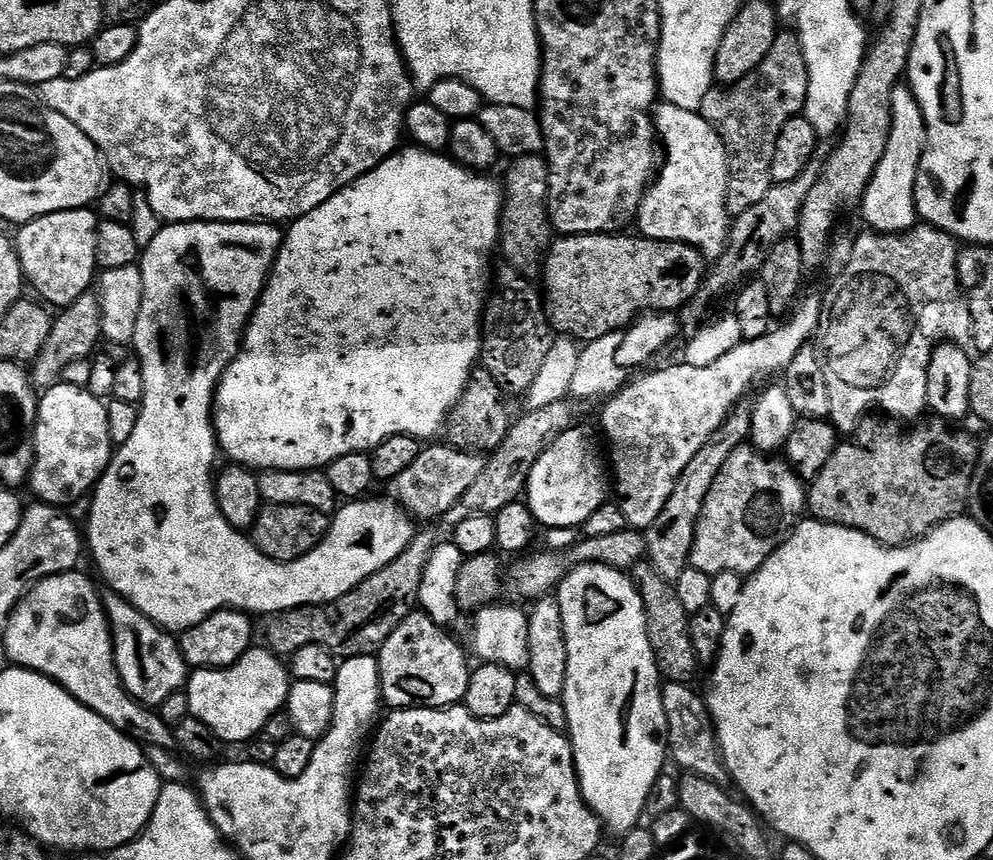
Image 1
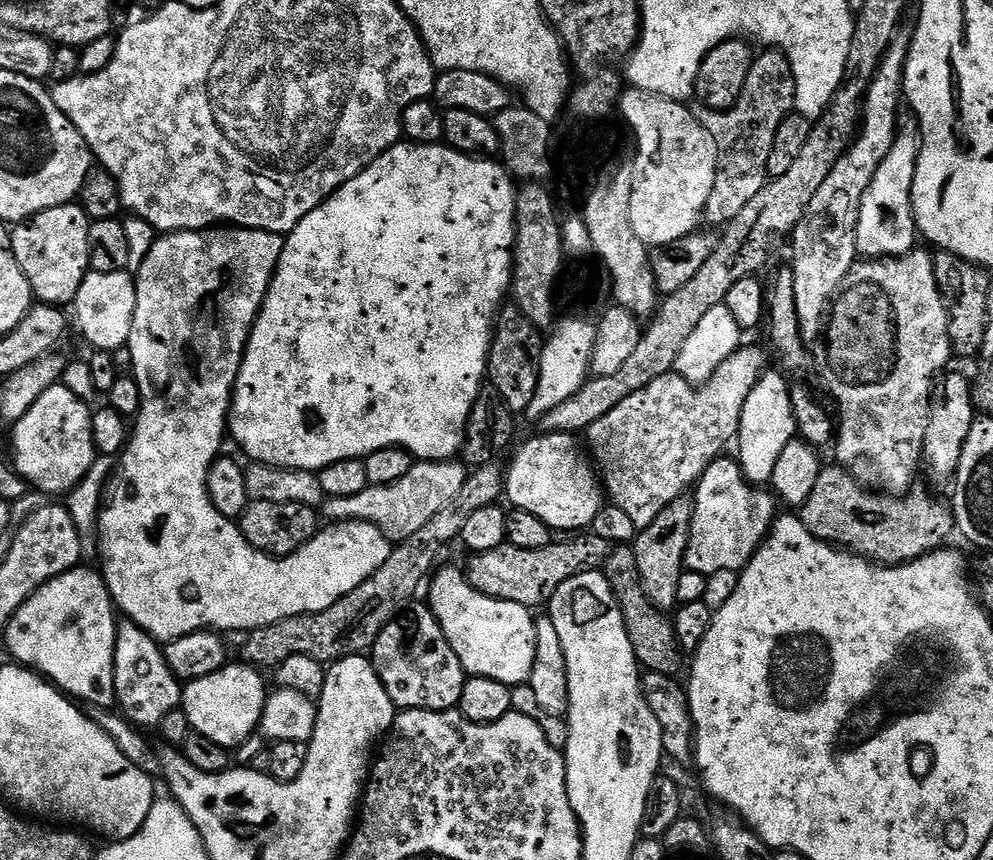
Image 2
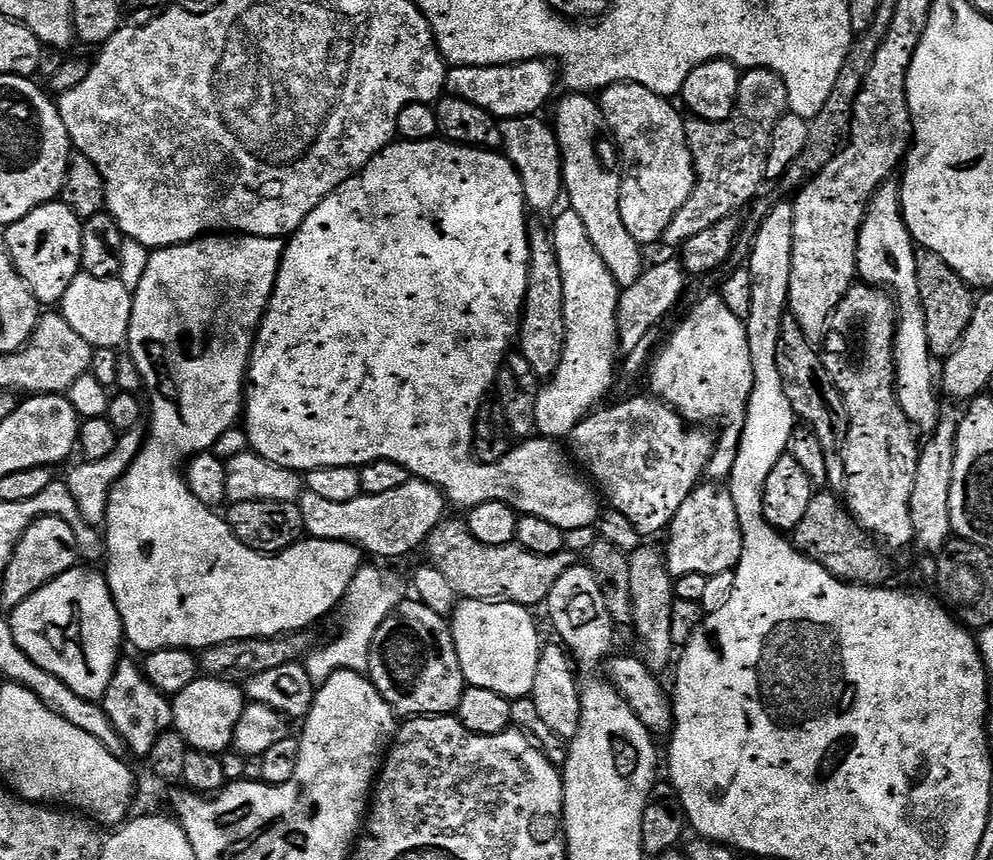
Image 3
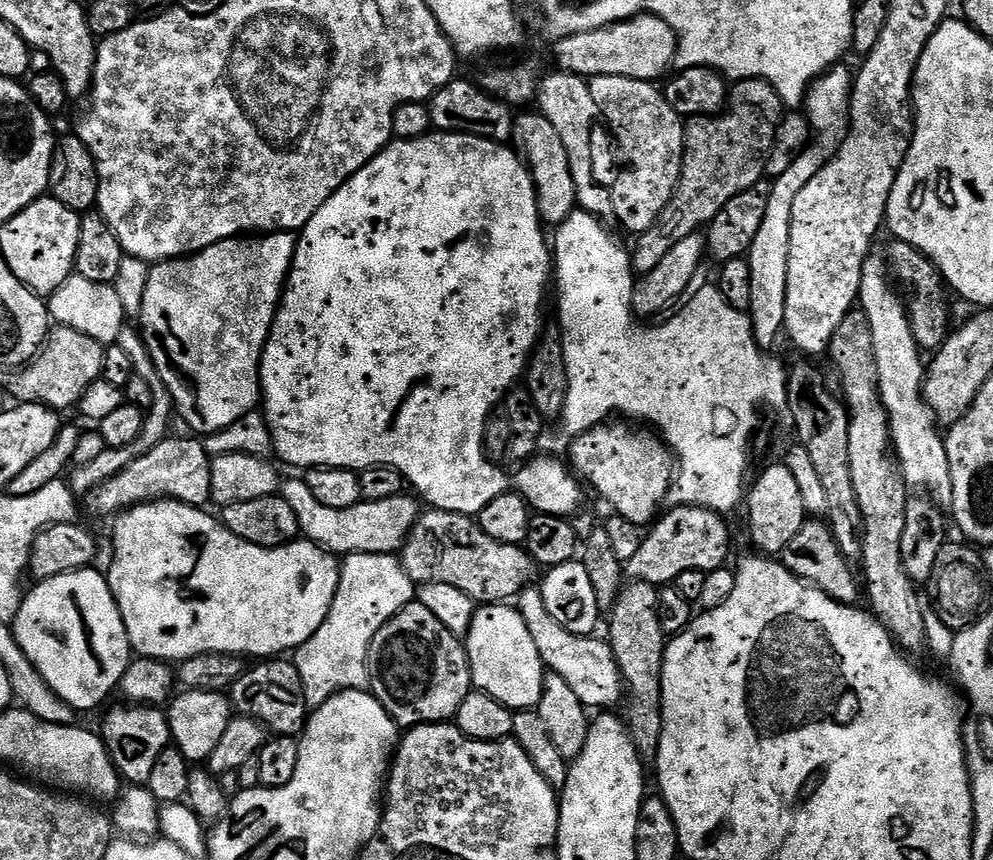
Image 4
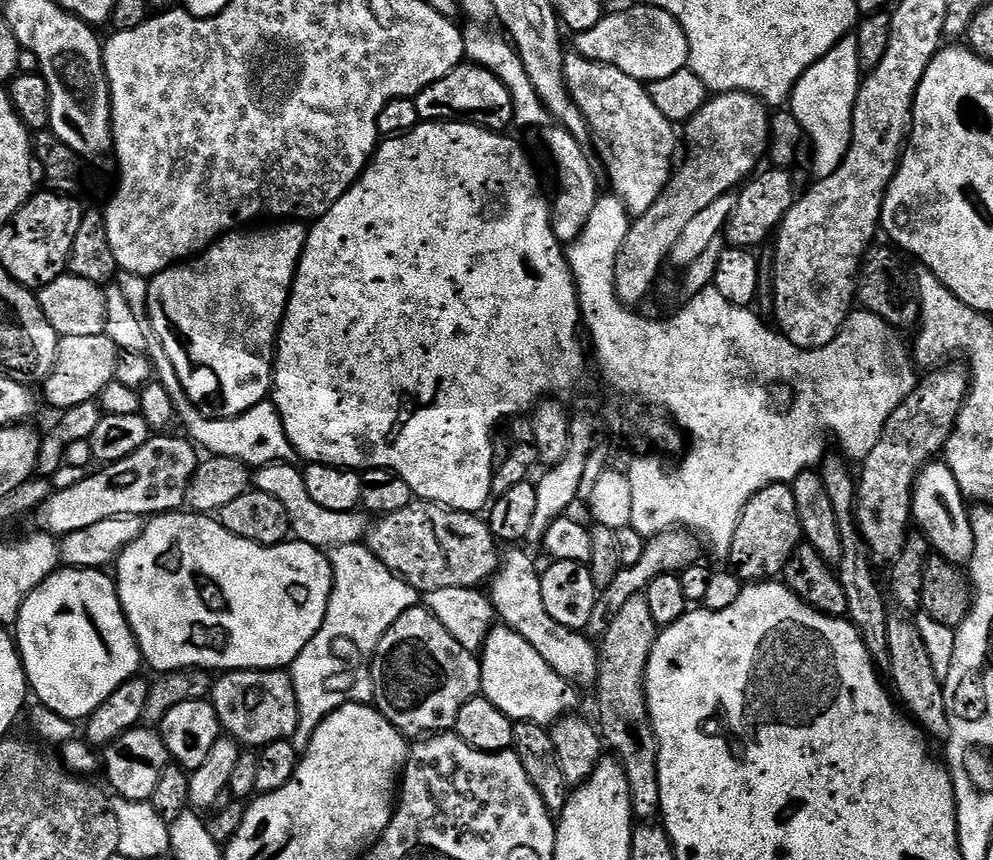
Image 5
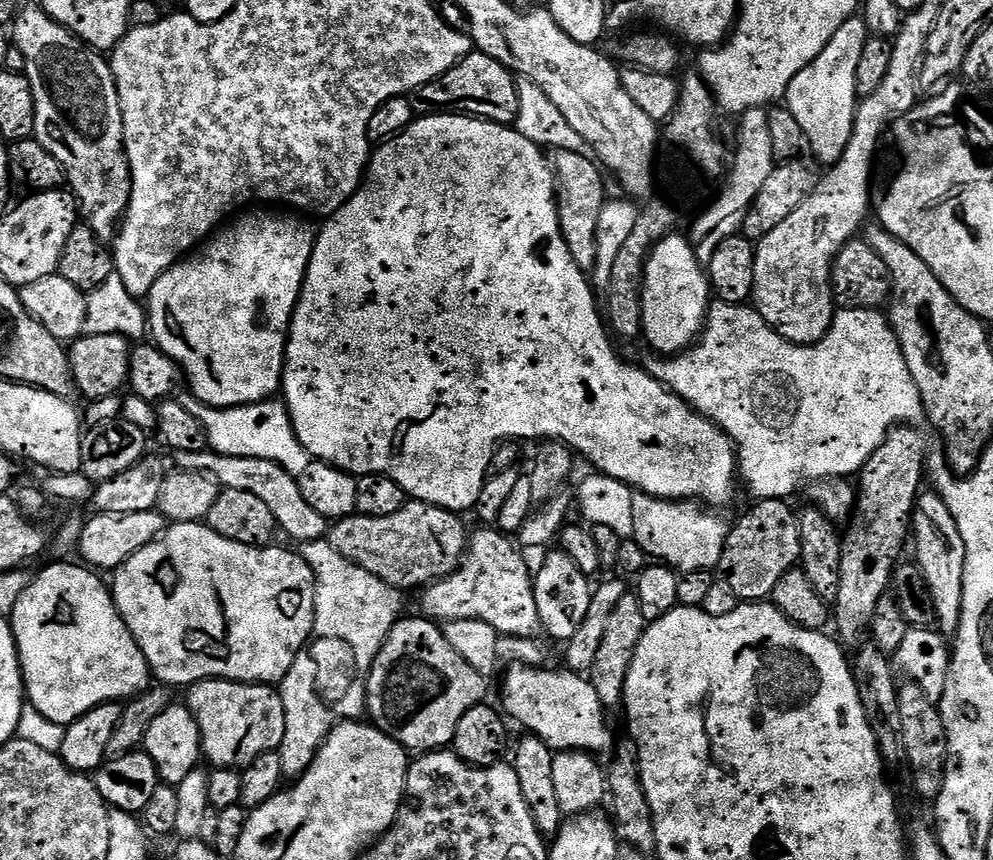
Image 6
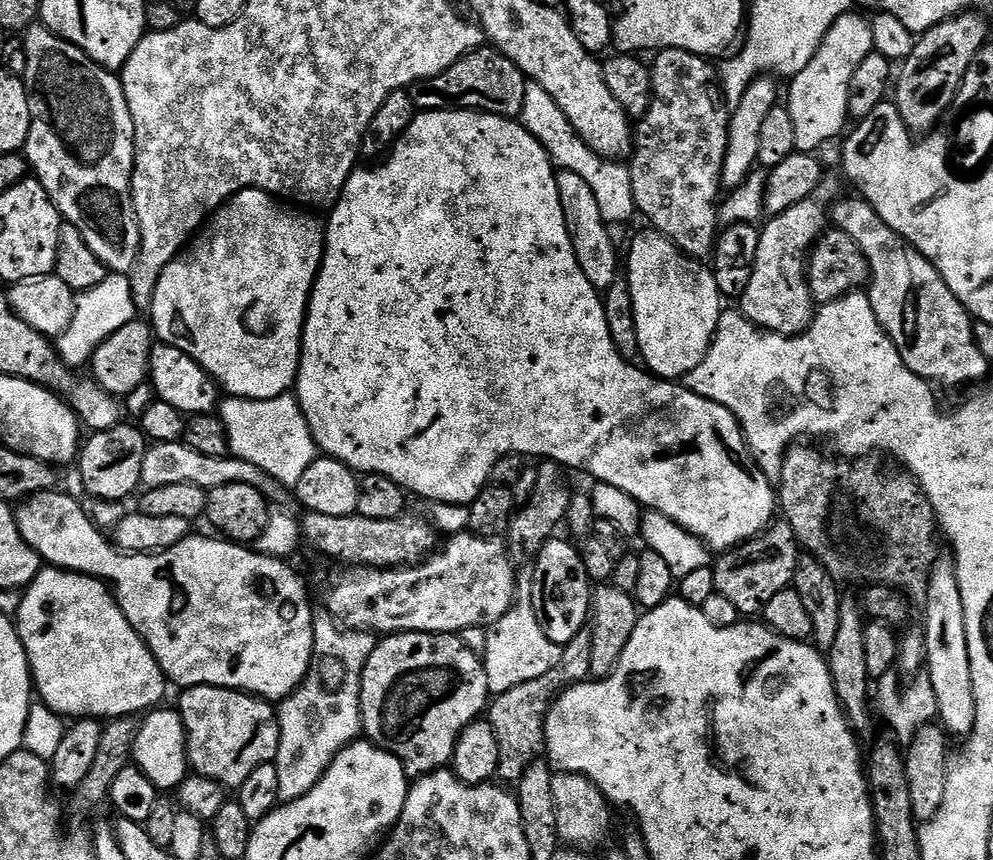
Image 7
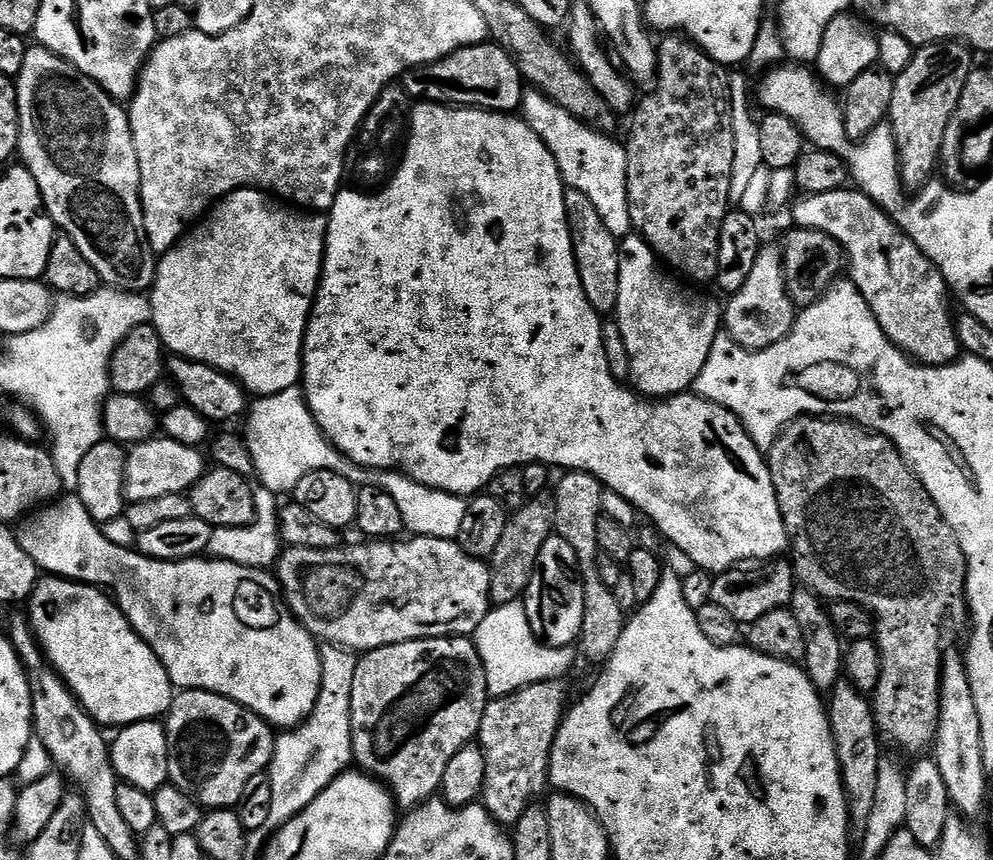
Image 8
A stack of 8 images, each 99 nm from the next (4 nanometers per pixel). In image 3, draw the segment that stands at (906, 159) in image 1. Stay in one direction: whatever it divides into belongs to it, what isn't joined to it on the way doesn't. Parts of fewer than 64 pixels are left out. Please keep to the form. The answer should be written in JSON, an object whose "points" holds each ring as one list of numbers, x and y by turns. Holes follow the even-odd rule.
{"points":[[895,179,888,180,872,196,860,226,856,247,856,275,865,284,887,290,896,301,896,341,892,347,896,359,896,397,912,427,921,433,932,434,940,420,942,405,936,397,938,372,932,369,934,357,928,345,926,314,922,310,918,290,917,251,917,245,902,214,900,184]]}

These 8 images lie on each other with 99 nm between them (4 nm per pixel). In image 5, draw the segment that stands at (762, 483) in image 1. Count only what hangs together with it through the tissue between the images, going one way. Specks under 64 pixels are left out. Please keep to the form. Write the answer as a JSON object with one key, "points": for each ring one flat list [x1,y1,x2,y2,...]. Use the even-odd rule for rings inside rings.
{"points":[[671,528,668,532,651,537,644,545,642,558,638,558,638,562,634,562,634,566,621,567,614,582,610,582,610,586,599,589,594,610,590,610,587,635,592,638,603,638,606,630,610,630,610,622,614,622,618,610,622,610,622,606,626,606,629,598,641,595,648,584,654,582,654,578,667,572,679,574,691,564,697,563,701,559,700,548,702,549,700,537,683,528]]}

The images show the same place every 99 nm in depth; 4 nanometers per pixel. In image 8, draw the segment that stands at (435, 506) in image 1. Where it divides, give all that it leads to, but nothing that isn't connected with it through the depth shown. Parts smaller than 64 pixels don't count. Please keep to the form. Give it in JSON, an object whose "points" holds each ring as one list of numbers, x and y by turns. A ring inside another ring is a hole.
{"points":[[167,438,144,440,141,444,131,445,127,453,124,499,128,504,150,502,150,498,162,498,166,494,187,493,206,471,206,456,200,448,182,446,182,442]]}

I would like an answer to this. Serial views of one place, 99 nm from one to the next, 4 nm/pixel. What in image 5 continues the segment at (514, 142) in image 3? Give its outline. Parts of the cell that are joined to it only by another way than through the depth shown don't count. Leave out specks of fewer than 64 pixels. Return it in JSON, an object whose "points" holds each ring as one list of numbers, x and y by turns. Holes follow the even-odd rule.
{"points":[[548,126,543,129,544,148,556,167,556,176,560,179,560,189,556,192,556,201,550,204,552,213,552,229,560,239,561,244,567,246,575,242,582,234,590,214,594,214,596,203,602,199,600,184,596,181,596,172,592,169,592,160,587,156,585,145,579,144,564,128]]}

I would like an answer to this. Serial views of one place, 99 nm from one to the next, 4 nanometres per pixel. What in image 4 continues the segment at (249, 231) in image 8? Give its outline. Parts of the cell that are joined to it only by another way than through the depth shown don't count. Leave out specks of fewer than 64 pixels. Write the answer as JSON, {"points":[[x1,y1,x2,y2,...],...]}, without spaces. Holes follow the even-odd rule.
{"points":[[270,232,267,234,244,234,239,238,223,240,206,250,183,257,179,260,166,260,151,265,148,272,148,281,144,284,144,293,140,296,140,324,138,331,144,338,144,345,158,370,162,374,162,382,166,382,166,390,172,396,172,404,176,412,193,428,201,437,207,438,213,432,221,432,234,422,253,411,261,403,260,390,260,359,264,353,264,347,268,344,268,335,272,329,272,323,276,317,276,310,280,306,280,297,288,283,288,273,292,270,292,259,296,253,297,233,294,232]]}

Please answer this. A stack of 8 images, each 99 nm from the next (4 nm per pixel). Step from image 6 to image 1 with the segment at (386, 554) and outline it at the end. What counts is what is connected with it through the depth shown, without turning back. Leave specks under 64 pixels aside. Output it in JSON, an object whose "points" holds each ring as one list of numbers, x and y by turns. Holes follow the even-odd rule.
{"points":[[632,527,623,528,618,534,606,534,603,538,590,538,584,536,570,548,564,551,543,550,544,552,529,551,521,555,512,564,512,569,507,569,506,576,512,579,512,584,516,587,516,592,520,596,525,596,528,602,535,602,542,596,547,596,553,590,559,589,568,573,577,564,587,564,595,562,598,564,608,564,611,568,621,570,631,570,641,563,648,555,648,547,644,541,644,532,637,531]]}

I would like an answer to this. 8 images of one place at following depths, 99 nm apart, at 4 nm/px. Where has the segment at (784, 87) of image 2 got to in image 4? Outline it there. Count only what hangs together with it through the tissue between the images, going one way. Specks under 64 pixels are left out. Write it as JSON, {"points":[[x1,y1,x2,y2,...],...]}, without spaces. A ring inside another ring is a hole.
{"points":[[748,79,737,81,731,87,726,106,723,114,714,117,691,116,685,121,683,174,676,192,663,208,654,226,646,232,639,233,635,239,637,242,632,246,630,254,635,273,644,275,654,270,658,263,666,258,666,254,675,243,682,242,682,239,688,238,694,232,700,232,711,224,713,218,729,204,732,198,756,187,763,181,769,152,773,148,774,134,777,132,777,124,784,113,784,105,774,88,765,80]]}

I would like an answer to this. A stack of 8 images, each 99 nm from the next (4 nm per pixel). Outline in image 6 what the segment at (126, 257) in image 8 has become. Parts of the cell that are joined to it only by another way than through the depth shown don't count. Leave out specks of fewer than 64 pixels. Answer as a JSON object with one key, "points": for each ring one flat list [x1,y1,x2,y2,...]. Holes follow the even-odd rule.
{"points":[[29,3,28,7,22,10,22,14,18,14,18,18,14,21,10,28,10,40,16,48,40,71,40,76,44,79,44,88,48,91,48,100,52,105,49,108,44,106,36,109,36,130,34,139,41,144,60,164,64,169,66,176,67,187,72,187,71,195,74,197,75,203,78,205,79,215,82,217,83,223,89,224,94,230,94,234,100,240,105,242,115,241,118,235,118,229,128,211,128,199,132,193,132,178,128,174,128,157,124,155,124,127,122,126,122,106,118,102,118,90,116,89,116,80,112,76,112,65,107,59,104,60,97,49,90,47,85,40,78,39,72,31,66,26,62,26,57,20,52,18,46,10,40,7,39,3]]}

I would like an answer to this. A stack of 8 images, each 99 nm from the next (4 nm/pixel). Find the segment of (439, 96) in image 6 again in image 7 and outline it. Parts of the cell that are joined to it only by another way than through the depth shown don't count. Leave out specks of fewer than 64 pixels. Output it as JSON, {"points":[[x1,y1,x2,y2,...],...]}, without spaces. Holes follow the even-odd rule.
{"points":[[481,46,454,62,454,66,442,70,442,74,420,80,407,91,420,112,467,110,516,118,523,109,528,83,524,72,518,70,518,66,510,62,510,58,506,58,491,46]]}

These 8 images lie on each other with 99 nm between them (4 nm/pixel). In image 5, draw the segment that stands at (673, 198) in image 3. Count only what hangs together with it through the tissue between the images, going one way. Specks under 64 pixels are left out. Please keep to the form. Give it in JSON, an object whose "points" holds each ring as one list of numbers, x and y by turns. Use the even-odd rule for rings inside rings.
{"points":[[568,54,564,58,564,81,588,120,591,135,595,139,597,136,612,155,608,176,612,179,613,190,620,195,619,203,629,217,646,214,673,176,677,129,664,117,662,110,654,106,643,83,612,65]]}

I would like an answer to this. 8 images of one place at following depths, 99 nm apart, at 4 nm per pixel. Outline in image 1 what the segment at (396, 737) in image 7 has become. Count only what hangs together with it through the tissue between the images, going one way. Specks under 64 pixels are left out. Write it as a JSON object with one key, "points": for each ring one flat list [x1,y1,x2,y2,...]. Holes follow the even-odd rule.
{"points":[[413,610,386,638,378,659,380,695,389,709,450,708,463,701,472,677,469,657,466,652,464,657,459,642,444,632,447,631,423,611]]}

